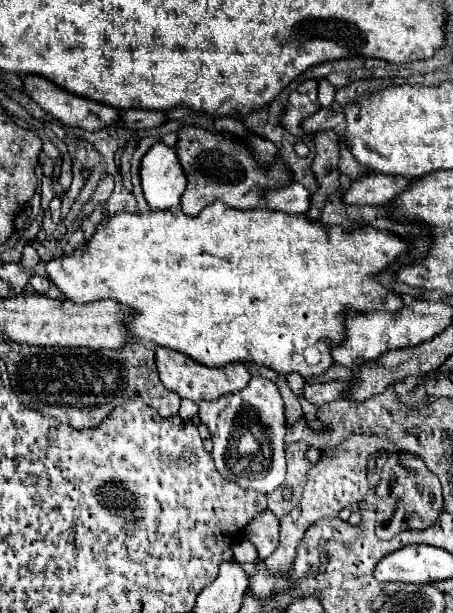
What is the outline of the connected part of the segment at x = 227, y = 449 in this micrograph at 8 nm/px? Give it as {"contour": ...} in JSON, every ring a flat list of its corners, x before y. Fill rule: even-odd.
{"contour":[[253,376,241,392,225,394,213,402,199,402,199,420,209,428,213,449,211,456,215,460,217,472,225,480,233,480,239,488,257,490,261,494,271,494,285,480,285,412,283,400,277,386,261,376],[239,444,243,456,239,462,233,458,239,454,231,448]]}

